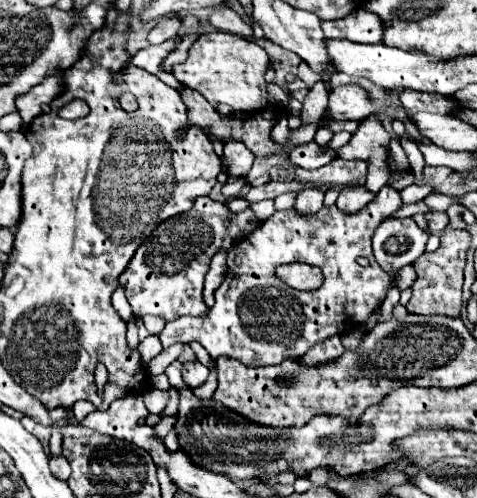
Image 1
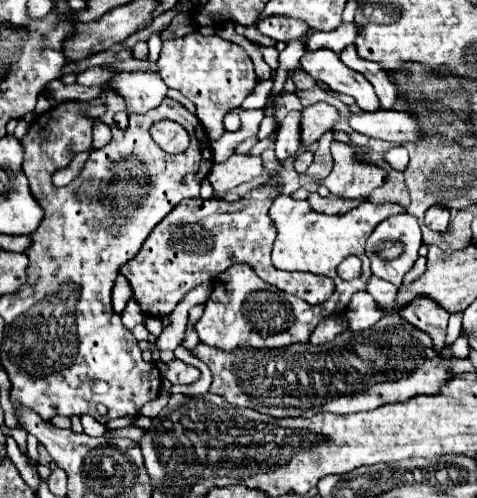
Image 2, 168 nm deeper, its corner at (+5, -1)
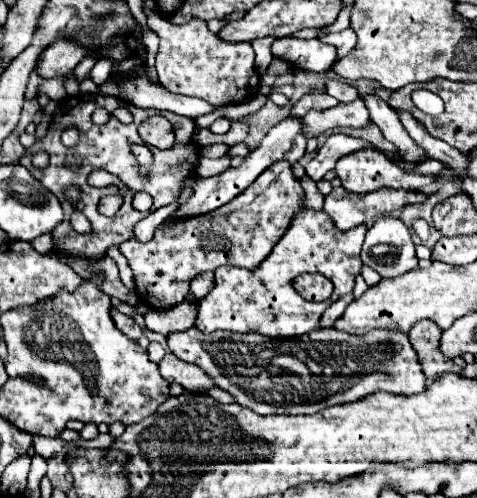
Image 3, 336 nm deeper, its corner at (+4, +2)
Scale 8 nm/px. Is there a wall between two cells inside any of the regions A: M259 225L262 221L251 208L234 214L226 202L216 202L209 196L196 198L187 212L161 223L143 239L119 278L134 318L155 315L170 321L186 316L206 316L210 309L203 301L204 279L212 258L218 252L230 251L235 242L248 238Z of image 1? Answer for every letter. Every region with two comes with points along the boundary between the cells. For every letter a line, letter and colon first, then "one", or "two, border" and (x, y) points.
A: one

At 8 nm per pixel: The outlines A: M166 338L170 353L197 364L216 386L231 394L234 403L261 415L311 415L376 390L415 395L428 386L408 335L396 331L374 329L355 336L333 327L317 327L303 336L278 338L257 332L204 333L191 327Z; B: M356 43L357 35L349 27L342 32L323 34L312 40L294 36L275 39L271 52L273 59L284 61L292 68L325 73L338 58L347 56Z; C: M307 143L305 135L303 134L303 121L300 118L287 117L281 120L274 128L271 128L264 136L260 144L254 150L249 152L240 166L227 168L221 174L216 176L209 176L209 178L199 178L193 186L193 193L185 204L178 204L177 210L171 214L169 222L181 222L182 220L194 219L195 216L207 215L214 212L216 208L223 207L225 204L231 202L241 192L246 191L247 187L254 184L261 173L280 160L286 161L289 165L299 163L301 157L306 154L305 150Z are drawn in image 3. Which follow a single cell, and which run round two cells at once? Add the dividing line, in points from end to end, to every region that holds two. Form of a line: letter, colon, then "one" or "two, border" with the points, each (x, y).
A: one
B: two, border (319, 38), (331, 44), (335, 48), (338, 57)
C: one

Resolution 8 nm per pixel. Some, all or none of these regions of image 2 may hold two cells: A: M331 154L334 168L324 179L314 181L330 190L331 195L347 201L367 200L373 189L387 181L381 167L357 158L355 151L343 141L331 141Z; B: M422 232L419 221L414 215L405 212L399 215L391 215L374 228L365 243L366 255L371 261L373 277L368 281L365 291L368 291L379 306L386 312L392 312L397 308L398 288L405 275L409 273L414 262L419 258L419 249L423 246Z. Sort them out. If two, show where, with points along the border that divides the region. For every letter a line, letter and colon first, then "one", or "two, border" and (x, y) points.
A: one
B: two, border (373, 276), (375, 275), (398, 286)

